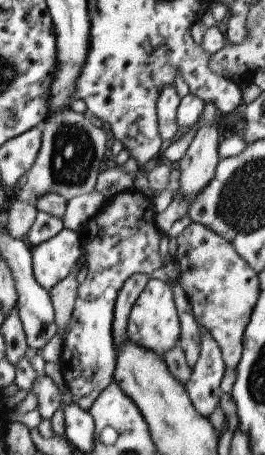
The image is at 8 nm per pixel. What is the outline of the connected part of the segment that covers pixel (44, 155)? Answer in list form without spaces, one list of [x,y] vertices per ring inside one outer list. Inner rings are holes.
[[[63,106],[46,116],[40,123],[40,148],[33,165],[26,171],[17,200],[30,204],[44,193],[57,193],[65,201],[72,197],[94,192],[95,176],[105,167],[108,158],[107,135],[86,112],[73,112]]]

